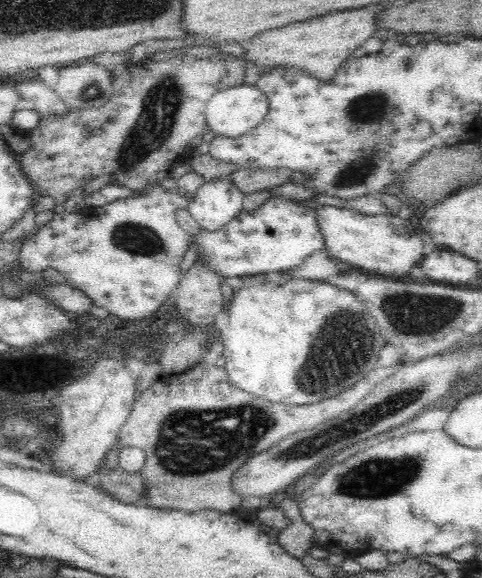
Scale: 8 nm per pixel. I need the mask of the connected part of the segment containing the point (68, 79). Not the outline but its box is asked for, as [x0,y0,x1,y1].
[53,62,113,110]

